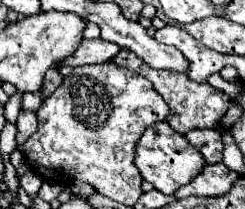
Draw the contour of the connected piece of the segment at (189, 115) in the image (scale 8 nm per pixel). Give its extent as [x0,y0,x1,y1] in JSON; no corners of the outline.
[114,50,228,134]

